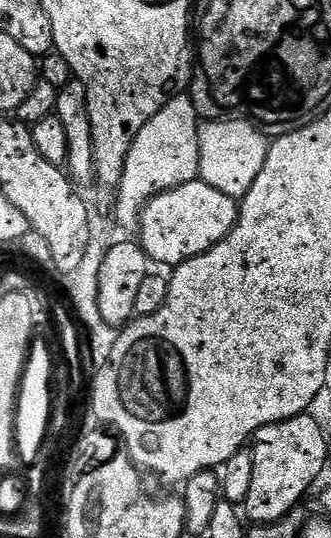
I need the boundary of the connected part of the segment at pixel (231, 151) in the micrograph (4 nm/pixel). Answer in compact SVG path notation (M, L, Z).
M242 118L204 121L199 127L199 178L217 188L217 192L225 192L225 196L243 199L249 188L253 188L253 180L257 180L261 168L265 168L269 145L266 136L255 123L245 122Z

